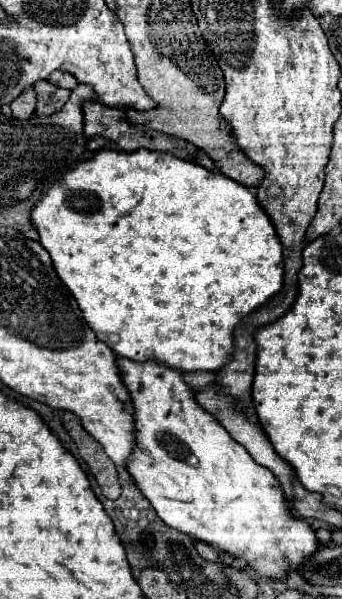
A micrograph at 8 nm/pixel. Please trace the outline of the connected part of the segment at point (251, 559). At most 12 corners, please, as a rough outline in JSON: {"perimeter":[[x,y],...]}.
{"perimeter":[[117,359],[169,527],[283,577],[317,547],[181,371]]}

